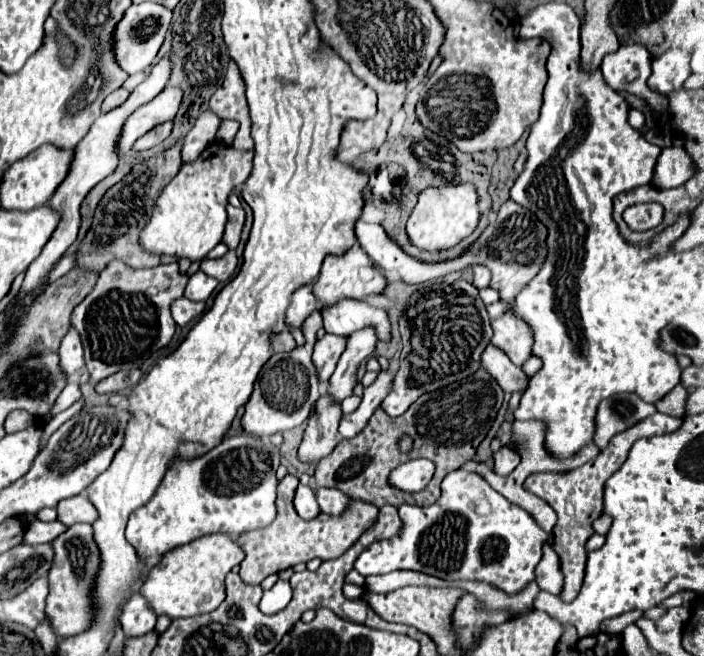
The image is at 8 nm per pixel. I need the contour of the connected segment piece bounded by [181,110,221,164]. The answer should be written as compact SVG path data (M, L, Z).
M203 112L195 126L189 130L189 134L183 138L181 142L181 164L189 164L195 162L197 156L211 144L211 140L215 138L215 132L219 128L221 118L217 118L213 112Z

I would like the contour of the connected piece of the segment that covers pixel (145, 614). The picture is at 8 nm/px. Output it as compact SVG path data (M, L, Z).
M135 592L129 600L129 604L125 604L125 608L123 608L121 628L127 638L139 638L155 628L155 620L157 620L157 616L153 616L145 598L139 592Z

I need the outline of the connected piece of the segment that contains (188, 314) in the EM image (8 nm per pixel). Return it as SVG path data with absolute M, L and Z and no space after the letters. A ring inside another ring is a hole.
M177 298L173 304L171 304L171 312L173 312L173 320L179 324L179 326L185 326L187 322L195 320L197 316L201 316L205 310L205 302L193 302L189 298Z

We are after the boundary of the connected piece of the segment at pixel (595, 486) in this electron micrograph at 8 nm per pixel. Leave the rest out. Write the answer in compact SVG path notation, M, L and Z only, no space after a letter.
M657 412L645 420L641 420L641 424L635 424L633 428L629 428L629 432L621 432L621 436L615 436L609 442L609 448L605 448L601 452L601 456L597 456L597 460L593 460L593 464L585 464L573 472L567 474L553 474L553 472L545 472L545 474L533 474L525 480L525 490L533 492L535 496L543 498L559 516L555 528L553 528L553 548L559 556L561 562L561 572L563 572L563 588L559 592L559 598L563 602L573 602L581 588L583 582L583 574L585 574L585 542L587 542L587 530L593 530L591 524L595 518L601 516L603 512L603 484L609 476L613 476L613 472L617 472L623 462L629 456L631 446L645 436L655 436L655 434L669 434L673 430L677 430L681 426L681 418Z

